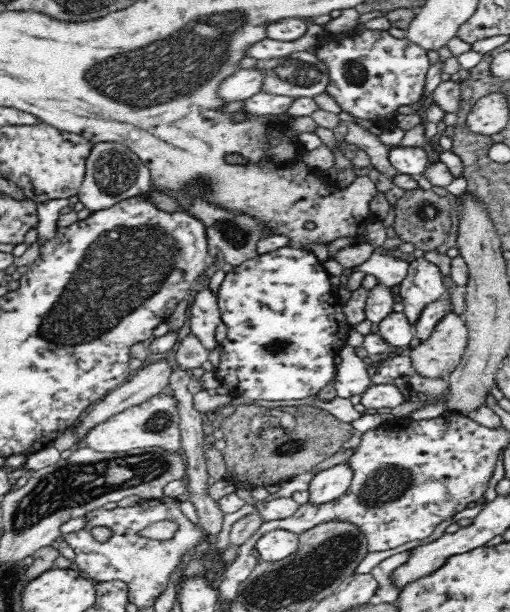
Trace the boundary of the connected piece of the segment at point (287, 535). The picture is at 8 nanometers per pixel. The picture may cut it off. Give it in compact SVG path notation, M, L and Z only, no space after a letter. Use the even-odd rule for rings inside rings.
M275 529L259 537L254 549L261 561L277 562L293 554L298 547L298 535L285 529Z

